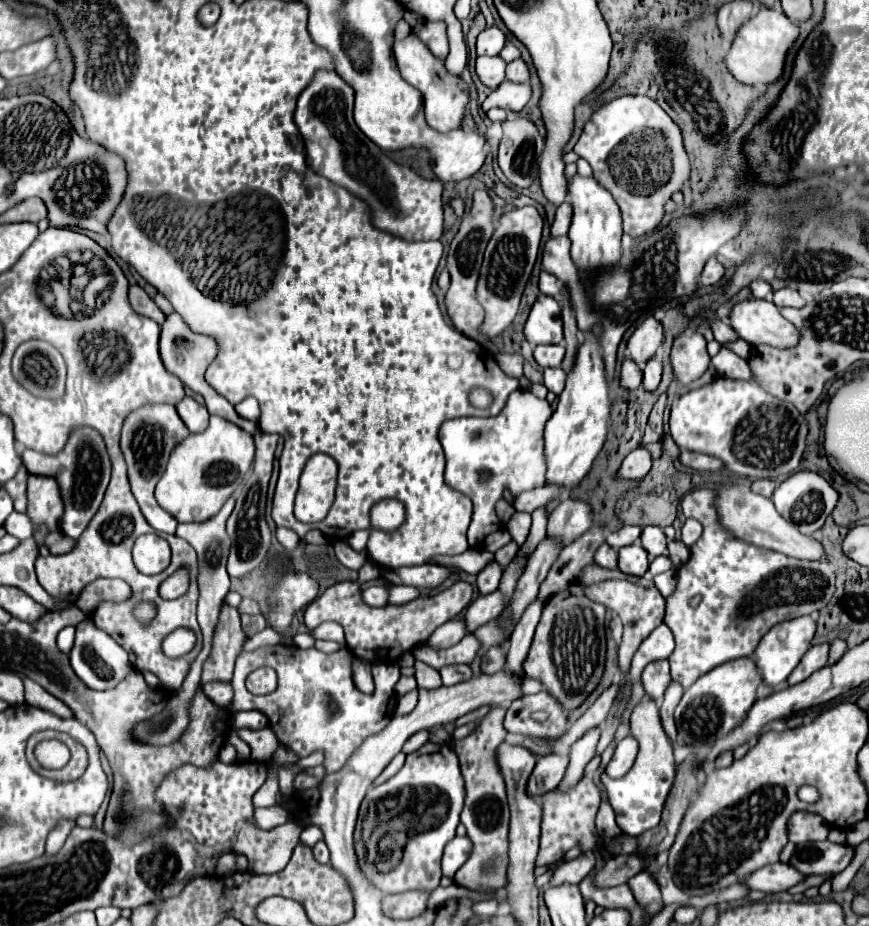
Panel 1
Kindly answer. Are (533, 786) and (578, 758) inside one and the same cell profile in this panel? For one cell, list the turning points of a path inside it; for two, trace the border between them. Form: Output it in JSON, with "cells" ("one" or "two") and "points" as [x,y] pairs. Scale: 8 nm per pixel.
{"cells":"two","points":[[557,790],[558,785],[560,785],[560,783],[564,780],[564,775],[566,774],[566,769],[568,768],[570,762],[569,754],[567,752]]}

